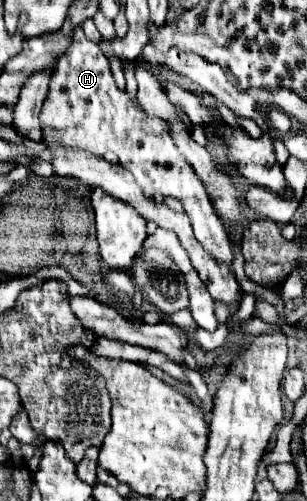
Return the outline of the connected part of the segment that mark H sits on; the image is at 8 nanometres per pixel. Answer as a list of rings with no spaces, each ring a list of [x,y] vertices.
[[[81,28],[75,30],[73,44],[61,56],[59,68],[51,78],[49,96],[43,106],[43,134],[47,146],[69,146],[73,150],[81,148],[99,156],[115,152],[119,156],[119,164],[135,176],[145,194],[177,198],[191,218],[195,238],[201,246],[219,262],[231,266],[233,244],[229,242],[227,230],[207,198],[203,182],[175,148],[165,122],[149,118],[143,110],[135,108],[125,92],[117,90],[107,58],[95,42],[85,38]]]

